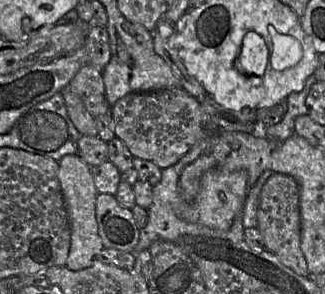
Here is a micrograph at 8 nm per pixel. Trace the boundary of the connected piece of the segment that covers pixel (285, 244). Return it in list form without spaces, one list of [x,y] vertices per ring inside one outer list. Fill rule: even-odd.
[[[273,173],[263,185],[257,212],[257,228],[263,236],[265,249],[273,253],[278,260],[297,275],[308,277],[309,269],[301,249],[300,188],[290,175]]]

